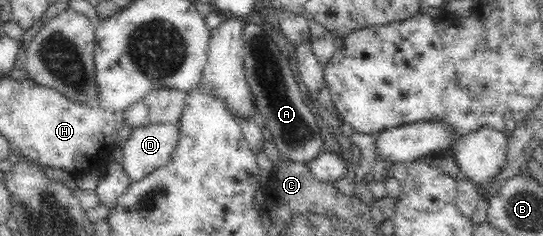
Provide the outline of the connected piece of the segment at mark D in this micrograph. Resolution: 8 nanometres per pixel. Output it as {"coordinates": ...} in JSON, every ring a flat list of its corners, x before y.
{"coordinates":[[177,120,162,123,147,123,137,125,123,144,123,168,126,168,131,182,139,180,152,170,165,166,170,162,171,156,179,144,181,136,181,121]]}

